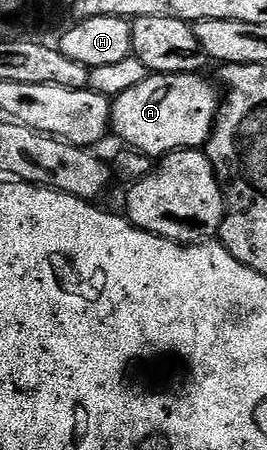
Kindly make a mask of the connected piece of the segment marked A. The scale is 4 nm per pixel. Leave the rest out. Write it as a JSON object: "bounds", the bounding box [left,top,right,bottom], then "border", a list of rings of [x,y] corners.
{"bounds":[109,73,219,157],"border":[[[201,73],[149,74],[135,89],[127,89],[127,93],[119,93],[112,100],[109,109],[112,134],[117,134],[126,148],[143,151],[150,157],[204,148],[213,131],[219,106],[218,88],[213,88],[205,77]]]}

